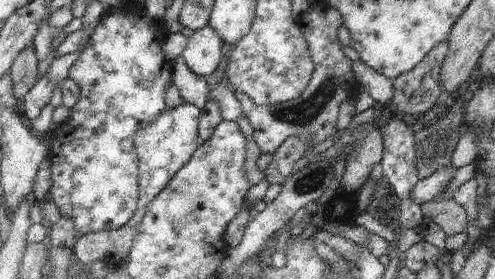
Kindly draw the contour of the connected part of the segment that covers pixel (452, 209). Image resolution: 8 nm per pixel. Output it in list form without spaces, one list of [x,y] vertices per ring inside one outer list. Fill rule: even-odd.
[[[451,198],[425,202],[420,205],[420,210],[423,216],[429,217],[432,228],[440,229],[446,236],[467,230],[464,209]]]

